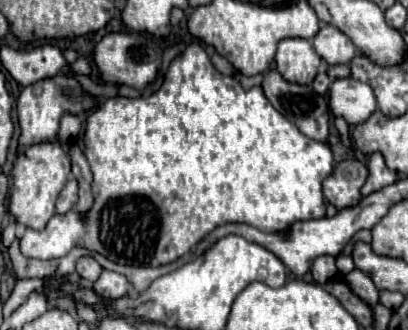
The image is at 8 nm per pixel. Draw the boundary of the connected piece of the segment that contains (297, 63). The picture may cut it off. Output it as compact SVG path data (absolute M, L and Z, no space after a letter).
M286 38L278 44L276 70L288 82L310 84L318 72L320 58L314 52L312 44L304 38Z

